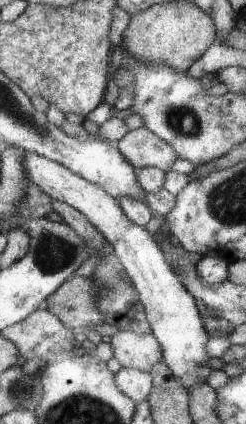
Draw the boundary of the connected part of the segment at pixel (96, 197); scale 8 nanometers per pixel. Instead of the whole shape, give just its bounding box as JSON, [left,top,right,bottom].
[24,152,213,389]

